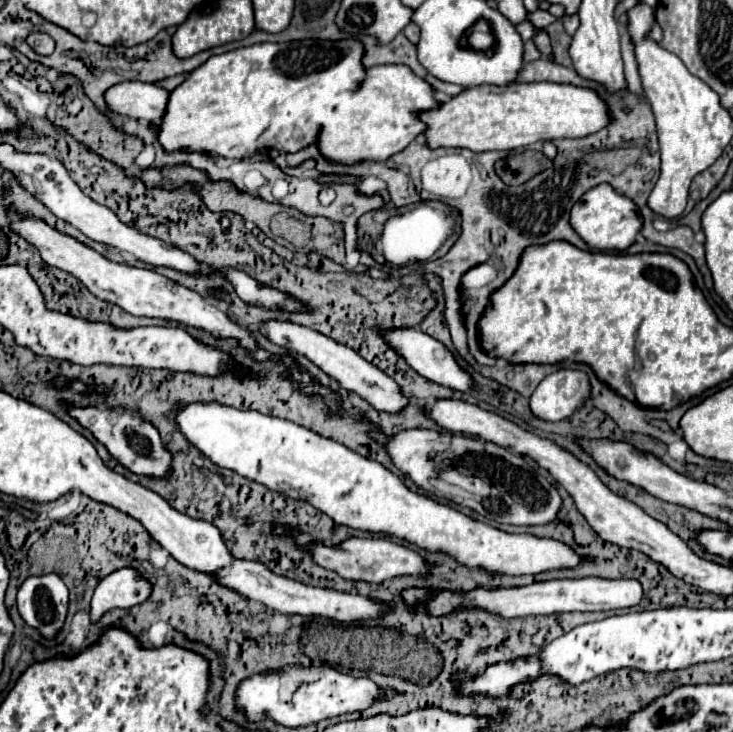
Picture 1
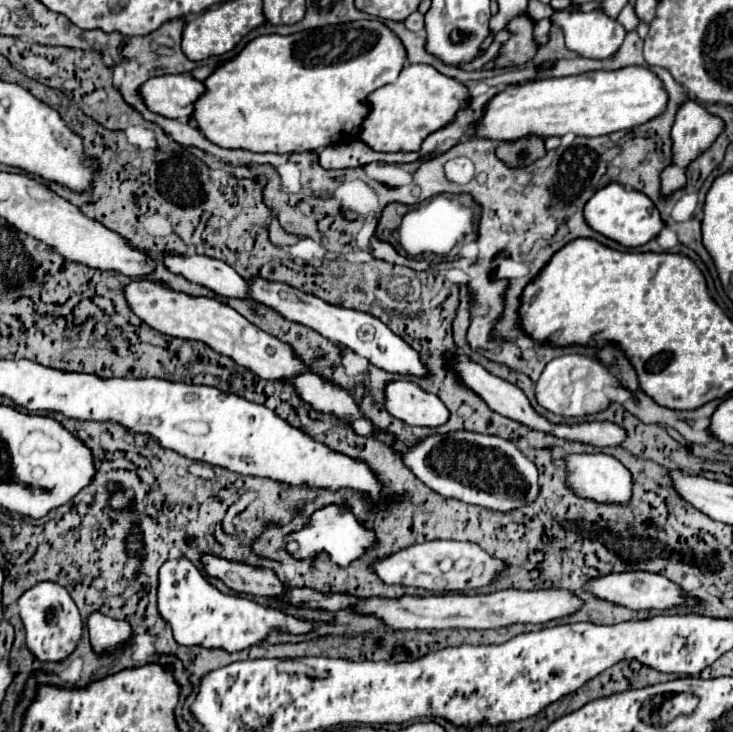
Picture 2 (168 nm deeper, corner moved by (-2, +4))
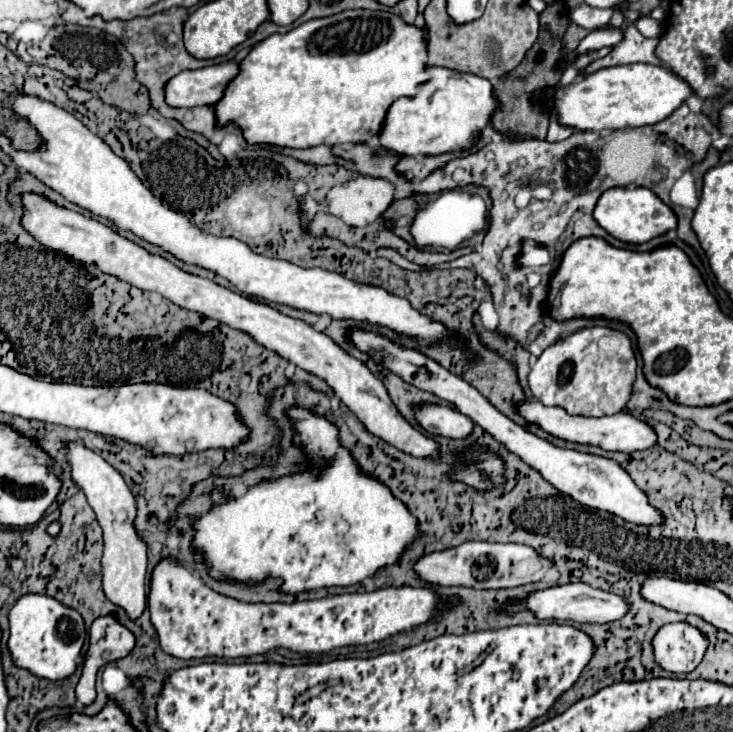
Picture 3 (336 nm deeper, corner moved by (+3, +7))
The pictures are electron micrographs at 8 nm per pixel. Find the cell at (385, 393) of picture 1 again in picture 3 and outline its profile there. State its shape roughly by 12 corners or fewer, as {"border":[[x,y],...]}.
{"border":[[440,404],[414,406],[432,436],[466,438],[468,416]]}

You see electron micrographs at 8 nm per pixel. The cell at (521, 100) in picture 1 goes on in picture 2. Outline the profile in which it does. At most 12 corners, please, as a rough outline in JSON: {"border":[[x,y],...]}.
{"border":[[641,65],[509,85],[477,135],[609,135],[659,117]]}

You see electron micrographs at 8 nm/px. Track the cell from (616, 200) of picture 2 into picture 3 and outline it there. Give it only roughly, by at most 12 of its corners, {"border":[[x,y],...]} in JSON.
{"border":[[640,186],[606,190],[594,220],[644,244],[676,228],[674,212]]}

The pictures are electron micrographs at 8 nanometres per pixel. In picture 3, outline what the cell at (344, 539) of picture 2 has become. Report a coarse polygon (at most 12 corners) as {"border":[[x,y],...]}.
{"border":[[290,410],[332,466],[212,496],[212,576],[296,594],[394,564],[416,518],[338,428]]}

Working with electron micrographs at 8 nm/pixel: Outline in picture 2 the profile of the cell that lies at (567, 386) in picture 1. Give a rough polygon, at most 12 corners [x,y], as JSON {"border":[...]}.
{"border":[[587,355],[549,361],[541,407],[563,417],[605,411],[619,373]]}

